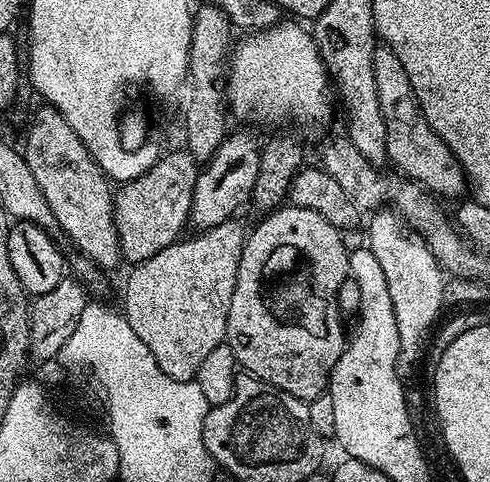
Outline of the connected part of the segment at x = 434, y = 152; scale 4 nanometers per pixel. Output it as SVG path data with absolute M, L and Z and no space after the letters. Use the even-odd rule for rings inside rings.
M379 45L373 51L373 68L375 89L379 93L379 111L383 113L383 125L387 129L385 154L388 162L393 162L398 167L394 168L404 178L420 183L434 196L463 194L467 191L465 168L423 117L421 107L411 94L411 81L407 81L407 69L403 69L403 61L395 57L390 47Z

